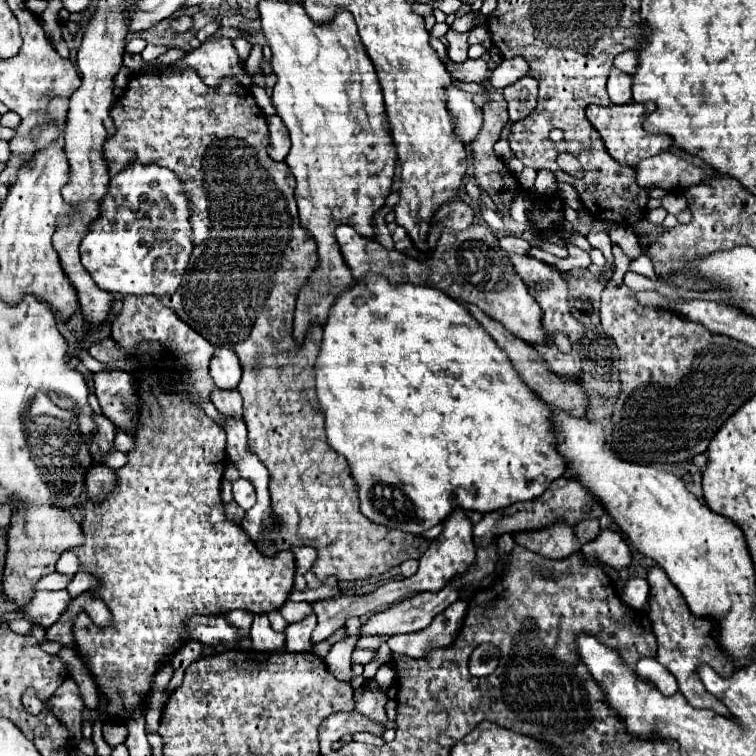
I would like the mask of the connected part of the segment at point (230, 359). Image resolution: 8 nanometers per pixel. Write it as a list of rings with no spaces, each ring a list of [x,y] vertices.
[[[216,348],[214,358],[210,360],[210,376],[222,390],[234,390],[242,378],[240,360],[228,348]]]

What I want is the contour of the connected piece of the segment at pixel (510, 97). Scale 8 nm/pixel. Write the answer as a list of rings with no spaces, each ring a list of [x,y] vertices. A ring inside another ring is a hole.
[[[524,76],[516,84],[506,86],[504,98],[508,102],[508,114],[510,114],[512,122],[518,122],[518,120],[526,118],[536,108],[536,100],[538,100],[536,78]]]

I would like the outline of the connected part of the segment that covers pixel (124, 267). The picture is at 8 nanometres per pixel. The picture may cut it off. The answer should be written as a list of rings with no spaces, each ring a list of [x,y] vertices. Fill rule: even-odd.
[[[130,164],[126,166],[118,176],[112,178],[110,186],[108,186],[108,194],[106,198],[100,200],[100,216],[90,224],[90,230],[88,234],[84,236],[82,244],[80,244],[80,254],[82,254],[82,264],[84,268],[90,272],[90,276],[94,278],[96,286],[106,290],[106,292],[118,292],[118,294],[136,294],[136,296],[142,296],[142,294],[156,294],[156,296],[164,296],[164,294],[172,294],[180,280],[182,280],[182,274],[186,270],[186,264],[188,264],[188,258],[190,258],[190,252],[192,252],[192,228],[190,228],[190,206],[188,206],[188,198],[182,190],[182,182],[176,178],[176,174],[172,174],[172,170],[168,168],[160,168],[160,166],[142,166],[142,164]]]

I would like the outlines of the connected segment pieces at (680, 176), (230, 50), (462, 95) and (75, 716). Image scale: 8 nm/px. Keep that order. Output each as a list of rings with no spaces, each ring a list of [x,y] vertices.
[[[668,150],[666,154],[642,160],[634,170],[640,188],[662,188],[666,192],[684,192],[708,178],[700,166],[680,158],[678,154],[670,154]]]
[[[208,36],[200,44],[200,48],[192,50],[184,60],[176,62],[176,66],[194,68],[208,86],[218,86],[224,76],[232,76],[238,84],[250,86],[250,78],[244,72],[244,64],[238,60],[232,40],[226,36]]]
[[[448,88],[448,110],[454,120],[454,134],[462,144],[470,144],[482,126],[482,110],[472,102],[472,94]]]
[[[66,678],[56,694],[44,704],[48,710],[52,710],[52,714],[70,730],[70,744],[72,746],[78,746],[80,740],[82,740],[82,708],[84,708],[84,702],[80,698],[80,692],[78,692],[78,686],[72,678]]]

